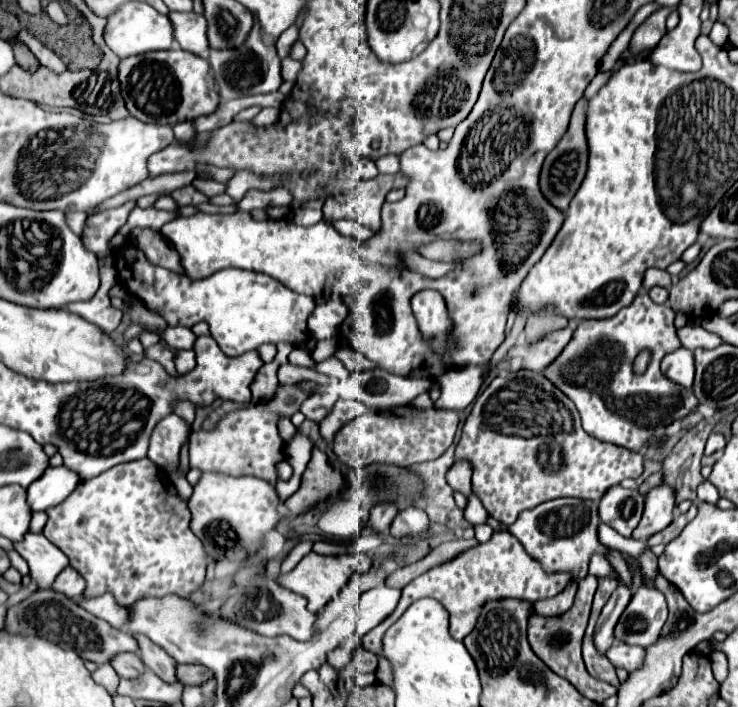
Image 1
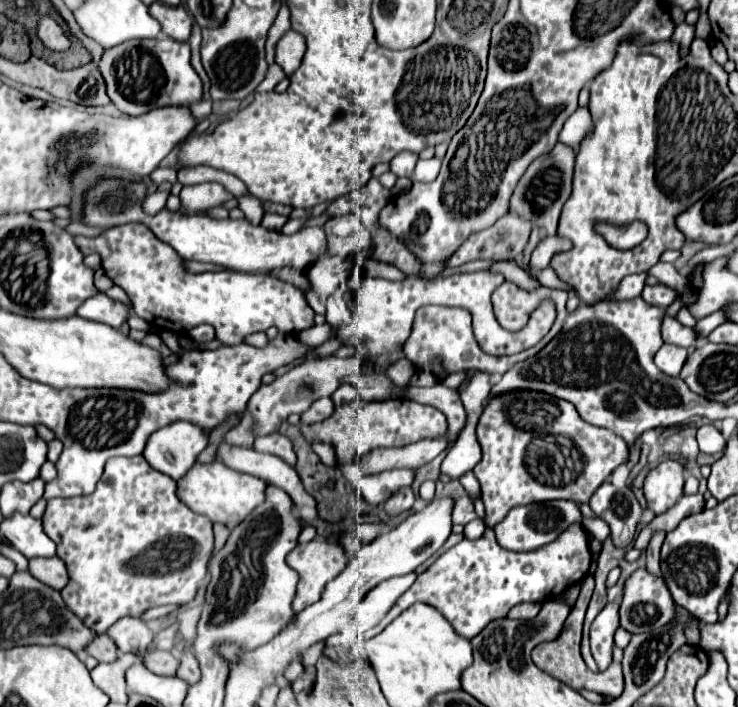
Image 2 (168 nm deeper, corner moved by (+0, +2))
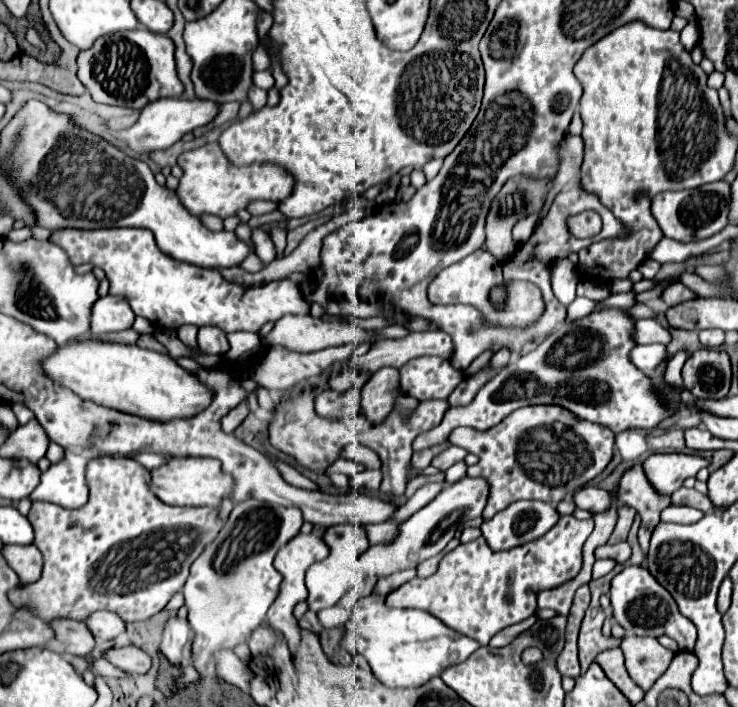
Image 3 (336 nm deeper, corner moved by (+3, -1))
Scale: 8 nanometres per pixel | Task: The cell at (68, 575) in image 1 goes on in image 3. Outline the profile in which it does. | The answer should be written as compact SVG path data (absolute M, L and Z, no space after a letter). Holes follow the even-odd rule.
M5 546L1 554L25 584L33 584L41 578L43 554L37 546Z

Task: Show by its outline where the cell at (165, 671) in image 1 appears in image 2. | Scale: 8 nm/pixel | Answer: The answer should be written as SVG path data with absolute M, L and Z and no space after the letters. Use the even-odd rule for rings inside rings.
M122 617L108 629L108 635L122 653L140 651L140 649L142 653L146 653L148 643L152 643L154 639L152 629L142 619L136 617Z

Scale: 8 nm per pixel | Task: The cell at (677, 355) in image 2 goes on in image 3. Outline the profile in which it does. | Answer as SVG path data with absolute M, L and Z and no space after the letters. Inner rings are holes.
M647 344L647 346L637 346L631 352L633 364L641 368L645 374L653 374L661 364L667 362L667 346L663 344Z

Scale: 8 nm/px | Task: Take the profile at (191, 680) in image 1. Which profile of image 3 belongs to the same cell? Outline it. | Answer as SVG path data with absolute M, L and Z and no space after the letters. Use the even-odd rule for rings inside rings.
M123 646L123 648L107 650L103 658L131 674L147 674L151 668L151 656L137 646Z

